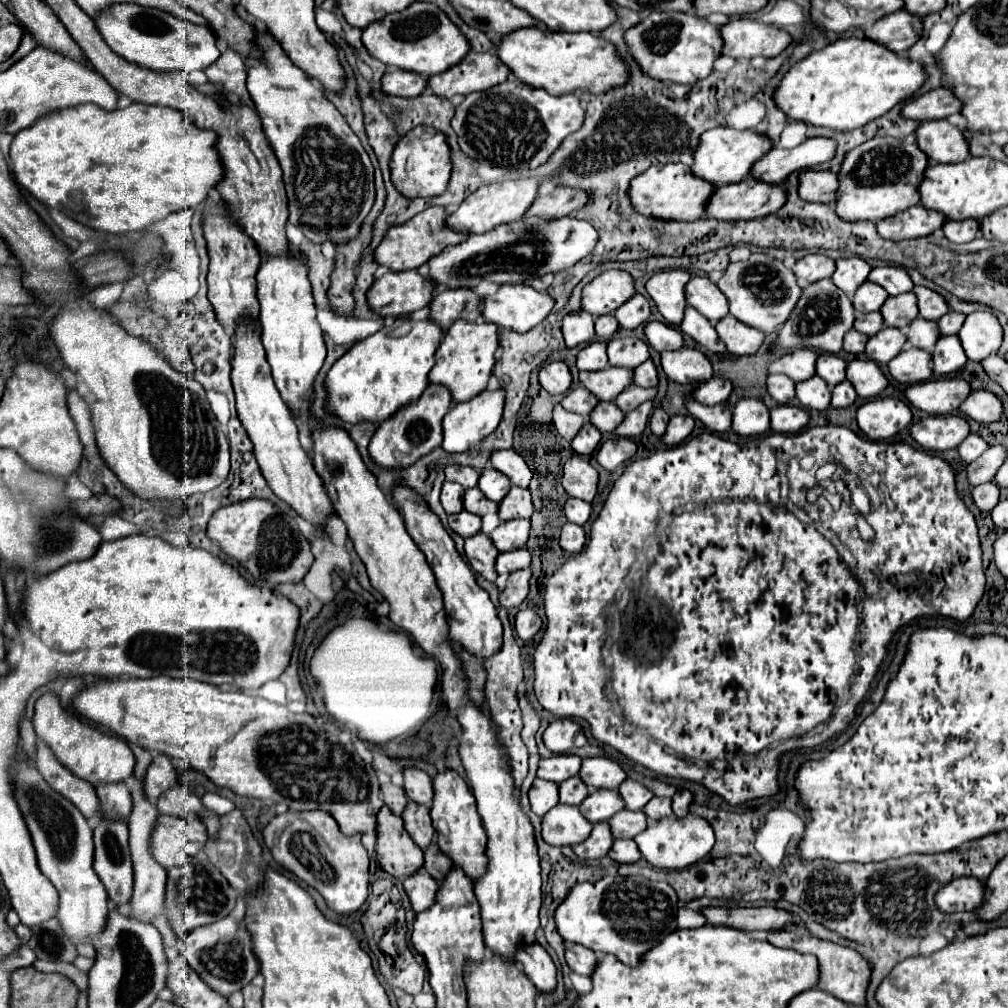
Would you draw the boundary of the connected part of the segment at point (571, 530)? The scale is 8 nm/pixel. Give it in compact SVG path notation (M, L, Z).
M567 522L561 528L561 540L559 540L559 544L561 544L563 552L567 552L567 554L579 554L583 550L583 546L585 546L585 540L587 538L585 538L585 532L583 532L581 526Z

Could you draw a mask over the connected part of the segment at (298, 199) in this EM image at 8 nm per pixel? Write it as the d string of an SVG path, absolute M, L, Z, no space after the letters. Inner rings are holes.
M257 30L257 46L263 50L261 60L247 58L247 90L259 112L263 132L281 164L283 184L289 200L289 222L299 228L313 244L333 242L347 244L359 236L361 224L373 208L375 202L375 182L373 182L373 164L357 138L349 128L339 110L325 98L321 86L309 80L291 60L285 56L281 46L261 30Z

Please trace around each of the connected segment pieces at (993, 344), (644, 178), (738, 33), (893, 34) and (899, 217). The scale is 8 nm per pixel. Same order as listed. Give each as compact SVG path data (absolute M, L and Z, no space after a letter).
M973 312L959 330L959 338L967 358L981 362L987 356L997 354L1003 342L1003 328L991 312Z
M681 162L651 166L631 182L631 202L635 210L659 220L699 220L705 216L705 206L707 200L711 200L713 192L715 186L711 186L711 182L695 178L695 174L691 174L691 168Z
M749 18L731 20L729 24L721 26L721 36L725 40L723 54L737 60L755 56L773 58L793 42L789 32Z
M897 10L883 16L871 28L865 30L869 40L875 40L897 54L905 54L923 34L923 18L909 14L907 10Z
M913 206L911 210L899 212L895 216L883 218L877 222L877 232L893 242L929 236L945 224L945 216L935 210L925 210L921 206Z

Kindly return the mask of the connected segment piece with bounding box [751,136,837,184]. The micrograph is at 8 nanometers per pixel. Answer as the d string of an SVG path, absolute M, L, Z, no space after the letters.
M821 136L809 138L791 150L773 148L753 166L751 176L763 182L781 184L793 172L801 172L805 168L829 162L835 156L835 150L837 142L833 138L821 138Z

